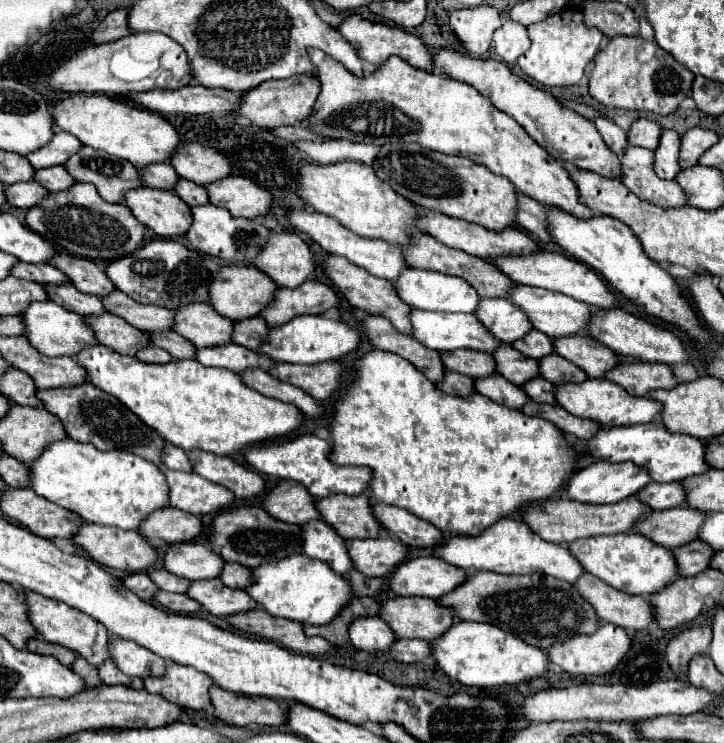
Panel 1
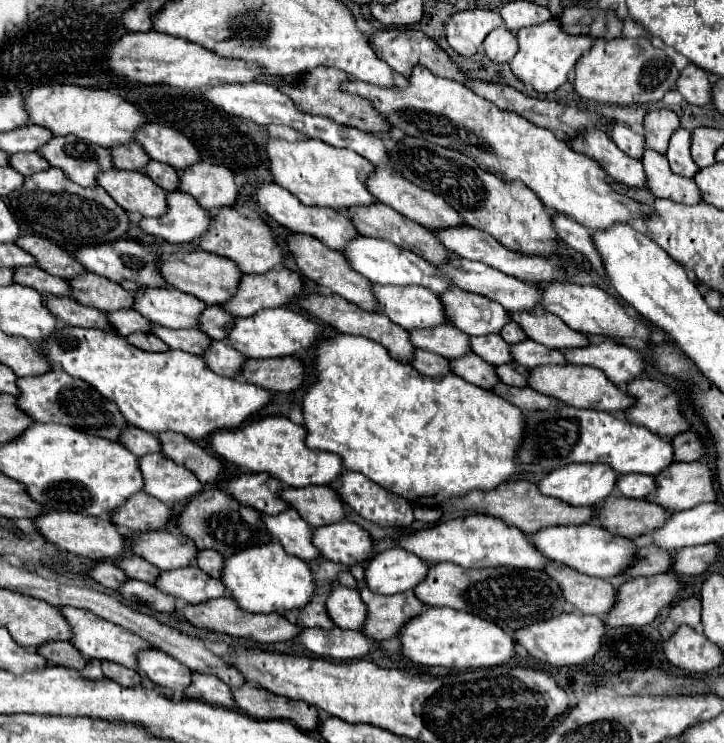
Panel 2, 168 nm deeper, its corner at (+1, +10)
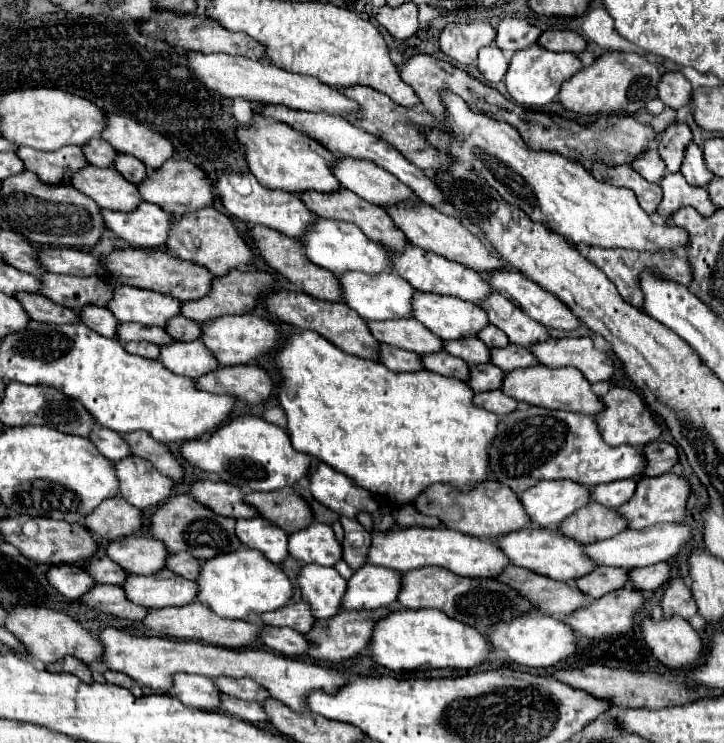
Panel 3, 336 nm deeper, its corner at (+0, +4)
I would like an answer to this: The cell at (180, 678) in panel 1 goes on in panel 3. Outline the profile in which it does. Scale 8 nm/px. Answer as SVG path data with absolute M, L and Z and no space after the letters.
M222 695L222 707L220 707L224 713L232 715L232 717L238 717L242 721L248 721L252 725L260 725L260 723L268 723L268 717L262 709L262 703L246 703L246 701L240 701L236 697L230 697L230 695Z

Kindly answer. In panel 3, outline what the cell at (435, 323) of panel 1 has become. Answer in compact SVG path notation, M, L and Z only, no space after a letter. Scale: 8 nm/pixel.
M348 271L348 275L340 275L340 289L342 289L342 301L350 309L354 309L362 319L372 321L384 321L384 319L408 319L412 317L412 295L414 287L400 279L396 273L384 273L384 275L366 275L362 271Z

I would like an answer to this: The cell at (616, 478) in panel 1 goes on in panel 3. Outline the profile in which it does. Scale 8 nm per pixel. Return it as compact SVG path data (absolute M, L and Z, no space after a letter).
M542 481L526 489L518 499L532 523L538 527L550 527L584 507L590 501L590 491L580 483Z

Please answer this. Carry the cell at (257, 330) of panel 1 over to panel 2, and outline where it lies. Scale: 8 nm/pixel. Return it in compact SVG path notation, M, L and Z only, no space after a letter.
M211 305L205 309L205 313L201 315L201 331L207 333L211 339L227 339L229 329L233 327L233 317L229 317L229 313L225 313L225 309Z

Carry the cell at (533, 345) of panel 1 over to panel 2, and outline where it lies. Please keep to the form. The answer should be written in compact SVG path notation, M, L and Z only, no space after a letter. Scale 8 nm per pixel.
M509 321L507 325L505 325L505 329L501 329L501 333L499 333L507 343L511 343L511 345L515 345L517 341L525 341L527 337L525 337L525 331L515 323L515 321Z

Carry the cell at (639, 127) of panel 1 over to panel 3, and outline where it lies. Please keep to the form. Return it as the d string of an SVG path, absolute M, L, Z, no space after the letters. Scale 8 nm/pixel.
M670 125L660 141L658 141L658 153L662 157L662 161L666 163L668 171L680 171L682 159L684 159L684 151L686 147L692 143L692 131L688 125Z

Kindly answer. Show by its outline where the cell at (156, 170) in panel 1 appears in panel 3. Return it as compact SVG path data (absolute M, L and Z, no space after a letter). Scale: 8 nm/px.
M94 137L90 143L84 143L82 153L86 155L86 161L96 167L112 167L112 161L116 157L116 151L102 137Z

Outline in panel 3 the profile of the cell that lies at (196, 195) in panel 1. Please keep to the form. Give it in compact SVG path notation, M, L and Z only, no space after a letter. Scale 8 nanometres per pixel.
M118 153L118 159L114 159L114 169L128 179L130 183L140 183L146 177L146 167L142 161L138 161L134 155Z

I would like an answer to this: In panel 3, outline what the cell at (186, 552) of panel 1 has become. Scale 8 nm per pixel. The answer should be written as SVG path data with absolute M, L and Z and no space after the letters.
M130 535L110 541L106 547L106 555L128 573L150 575L164 569L168 551L162 543L158 543L158 539Z

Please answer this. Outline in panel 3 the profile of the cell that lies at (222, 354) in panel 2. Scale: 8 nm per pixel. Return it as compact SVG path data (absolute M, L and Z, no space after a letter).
M172 341L160 349L158 361L166 365L166 369L192 379L198 379L200 375L206 375L218 367L210 351L206 351L200 341Z

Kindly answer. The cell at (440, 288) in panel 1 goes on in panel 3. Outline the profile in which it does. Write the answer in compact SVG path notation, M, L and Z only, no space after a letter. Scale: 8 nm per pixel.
M318 217L314 221L314 225L302 237L298 237L298 241L302 243L306 257L314 265L328 269L334 275L342 275L346 271L364 271L368 275L392 271L388 251L382 245L366 239L366 235L358 227L354 227L352 223L346 223L346 221L334 221L334 219Z

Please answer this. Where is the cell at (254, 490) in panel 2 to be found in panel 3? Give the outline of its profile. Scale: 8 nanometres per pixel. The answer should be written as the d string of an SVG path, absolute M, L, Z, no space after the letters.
M196 481L188 493L198 499L198 503L204 503L204 507L210 507L210 511L218 511L218 515L232 519L252 519L258 515L250 505L246 507L244 493L224 481Z

